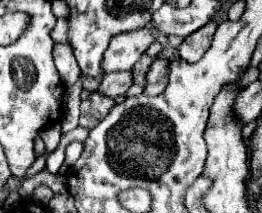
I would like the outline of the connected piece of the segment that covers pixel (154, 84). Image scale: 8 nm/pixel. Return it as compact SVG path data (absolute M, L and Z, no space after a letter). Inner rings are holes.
M156 58L148 70L148 84L144 88L146 96L158 96L160 92L164 92L166 84L168 84L168 60L164 58Z

